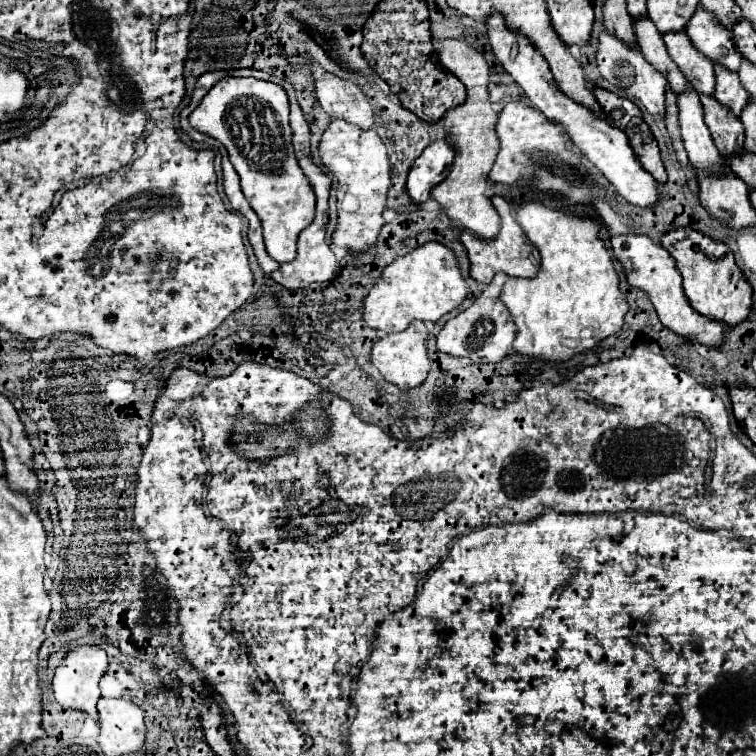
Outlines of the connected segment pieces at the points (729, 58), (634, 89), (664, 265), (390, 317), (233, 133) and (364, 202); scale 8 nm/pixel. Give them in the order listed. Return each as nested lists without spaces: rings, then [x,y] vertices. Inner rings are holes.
[[[701,5],[697,9],[697,15],[693,15],[689,21],[689,27],[685,27],[685,33],[701,55],[729,71],[739,71],[743,57],[733,43],[733,33],[725,31],[725,27],[721,27],[713,15],[701,11]]]
[[[603,31],[599,37],[599,47],[597,47],[597,65],[605,79],[609,79],[613,85],[625,89],[629,95],[635,95],[635,99],[639,99],[651,115],[665,117],[667,81],[663,79],[663,75],[659,71],[653,71],[653,67],[649,67],[649,63],[643,59],[639,49],[629,49],[621,41],[613,39],[613,35]]]
[[[617,235],[617,237],[611,237],[611,247],[613,247],[615,257],[621,261],[623,269],[625,269],[629,285],[633,285],[649,295],[653,307],[659,313],[661,323],[667,329],[671,329],[673,333],[677,333],[683,339],[701,343],[709,349],[719,349],[723,345],[723,339],[725,339],[723,325],[719,321],[703,317],[701,313],[697,313],[691,307],[691,303],[687,301],[683,287],[681,287],[681,273],[677,271],[673,257],[661,245],[653,243],[645,235]]]
[[[429,241],[415,251],[397,257],[383,269],[381,277],[363,301],[363,319],[373,329],[387,333],[405,331],[415,319],[435,323],[445,313],[459,307],[467,293],[469,285],[461,275],[455,253],[443,243]]]
[[[225,77],[217,81],[211,91],[201,99],[197,109],[189,115],[189,125],[219,143],[225,145],[229,159],[235,167],[235,171],[241,177],[241,189],[253,207],[253,211],[259,215],[263,225],[263,239],[267,253],[277,263],[287,263],[295,259],[295,243],[297,235],[311,225],[315,217],[315,193],[305,179],[303,171],[297,167],[297,159],[293,155],[291,145],[291,131],[289,131],[289,101],[287,93],[269,81],[261,79],[243,79],[243,77]]]
[[[331,119],[319,143],[319,157],[327,171],[337,179],[339,223],[333,233],[333,243],[347,247],[349,253],[365,251],[375,243],[379,229],[385,223],[381,213],[389,189],[387,147],[375,129],[365,131],[345,119]]]

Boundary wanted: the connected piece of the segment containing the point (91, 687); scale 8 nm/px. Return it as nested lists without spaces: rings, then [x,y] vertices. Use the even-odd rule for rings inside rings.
[[[83,645],[75,651],[69,651],[67,657],[63,659],[61,667],[57,667],[55,677],[53,677],[53,693],[59,705],[67,707],[67,709],[77,709],[87,713],[89,717],[93,717],[95,721],[99,721],[99,713],[97,713],[97,701],[101,697],[99,691],[99,681],[105,675],[109,667],[109,659],[105,655],[103,649],[95,647],[95,645]]]

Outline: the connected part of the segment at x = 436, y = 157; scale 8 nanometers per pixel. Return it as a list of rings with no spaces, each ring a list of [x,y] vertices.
[[[435,141],[419,155],[407,175],[407,197],[413,203],[423,203],[431,197],[431,189],[449,173],[453,163],[453,149],[447,141]]]

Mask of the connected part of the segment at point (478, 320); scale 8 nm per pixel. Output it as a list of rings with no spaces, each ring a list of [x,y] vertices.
[[[497,273],[493,281],[481,291],[481,295],[473,301],[471,307],[461,311],[459,315],[451,317],[441,333],[437,335],[437,349],[447,353],[447,355],[457,355],[457,357],[469,357],[475,363],[499,363],[509,351],[511,343],[515,339],[515,323],[507,311],[507,307],[501,303],[499,293],[501,287],[505,285],[507,275]]]

